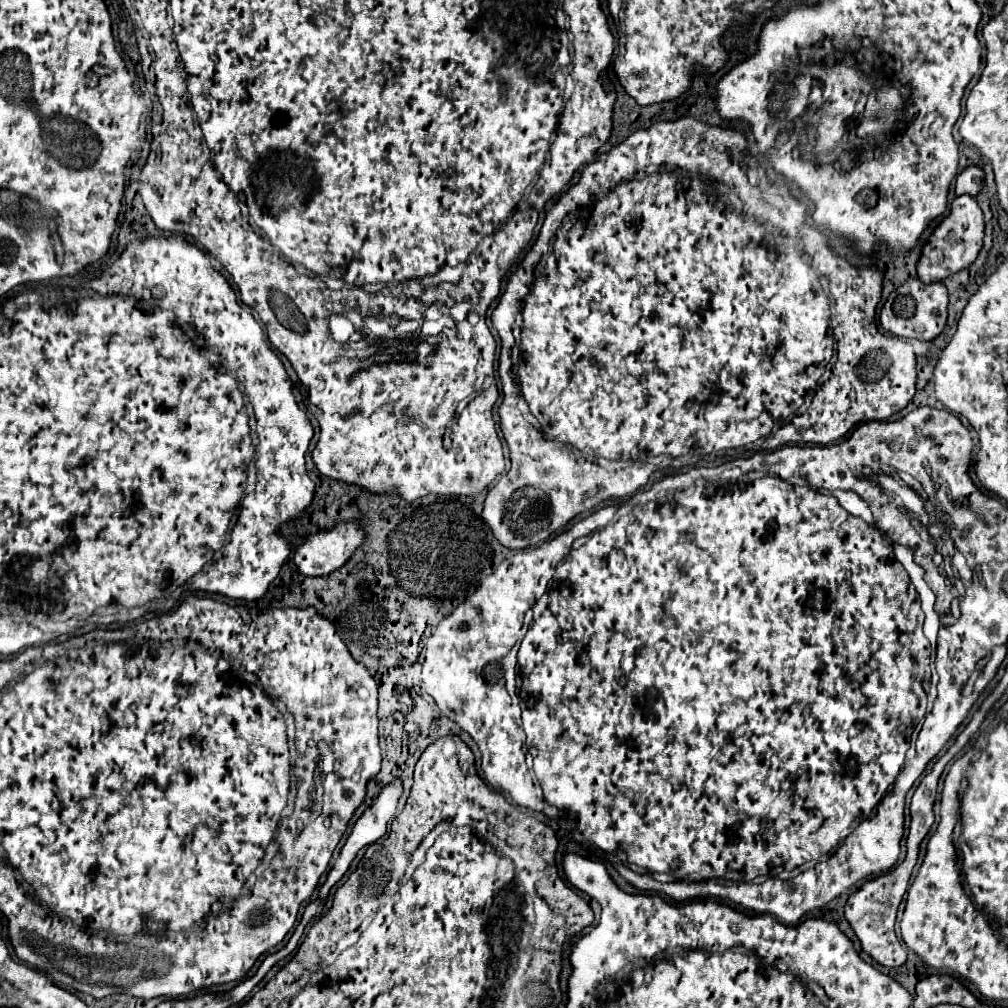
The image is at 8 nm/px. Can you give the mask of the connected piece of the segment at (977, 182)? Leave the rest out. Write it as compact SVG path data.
M967 166L959 176L957 176L957 194L971 194L975 196L983 186L983 170L977 166Z

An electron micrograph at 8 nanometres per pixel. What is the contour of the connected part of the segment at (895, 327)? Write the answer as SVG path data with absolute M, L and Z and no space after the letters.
M919 278L905 282L897 290L891 292L887 302L881 308L881 326L885 332L899 338L915 338L915 340L933 340L937 338L947 322L947 288L943 282L923 284Z

